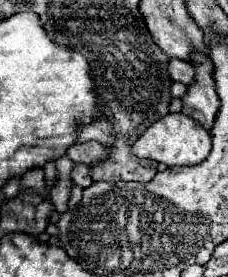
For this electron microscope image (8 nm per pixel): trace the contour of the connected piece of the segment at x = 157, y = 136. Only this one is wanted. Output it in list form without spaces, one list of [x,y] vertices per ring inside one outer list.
[[[168,113],[166,117],[152,123],[138,137],[138,141],[132,145],[132,153],[136,157],[154,159],[158,163],[166,163],[168,167],[174,167],[174,165],[196,165],[204,161],[210,153],[210,147],[212,147],[210,133],[198,121],[194,121],[184,113]]]

